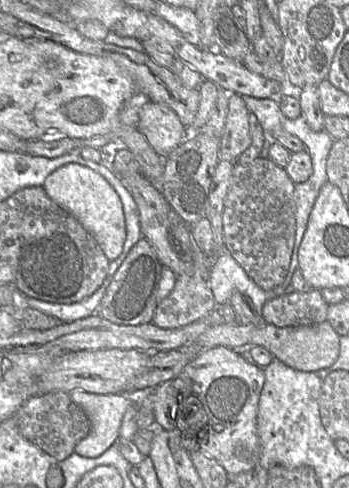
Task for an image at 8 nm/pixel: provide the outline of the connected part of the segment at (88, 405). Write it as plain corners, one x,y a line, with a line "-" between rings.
82,390
68,393
72,401
87,415
91,423
89,434
74,449
84,457
98,457
116,443
127,408
139,402
138,397
127,394
93,394

